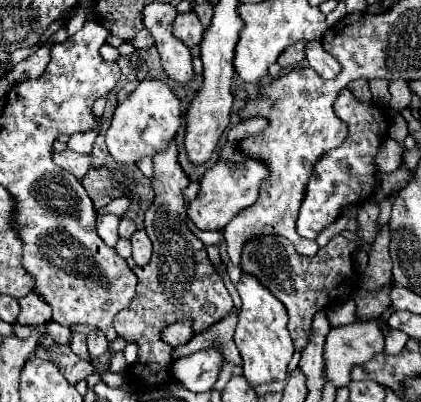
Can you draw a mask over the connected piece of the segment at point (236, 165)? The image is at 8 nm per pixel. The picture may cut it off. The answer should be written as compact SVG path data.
M235 150L227 160L221 158L213 168L209 168L205 172L205 176L201 178L201 190L197 194L197 198L193 202L189 202L189 218L191 222L199 228L199 230L221 230L227 226L227 222L231 222L231 218L251 206L257 196L259 196L259 188L261 182L269 178L269 166L261 160L261 158L251 158L247 154L243 154L241 150Z

